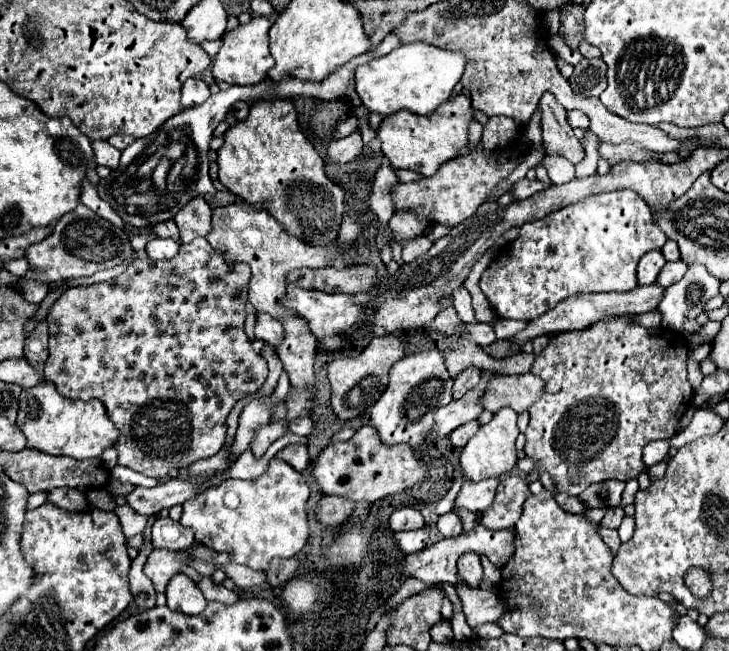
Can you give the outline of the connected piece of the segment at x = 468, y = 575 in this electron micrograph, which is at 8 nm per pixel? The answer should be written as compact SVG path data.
M464 553L458 559L458 575L462 575L462 581L468 587L472 587L472 589L480 587L480 581L482 581L482 575L484 575L480 557L476 553Z

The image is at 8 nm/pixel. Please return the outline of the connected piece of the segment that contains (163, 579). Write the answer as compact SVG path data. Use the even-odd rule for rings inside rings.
M152 549L144 565L144 573L152 579L156 591L164 591L172 575L180 571L180 565L186 561L186 551L174 553L166 549Z

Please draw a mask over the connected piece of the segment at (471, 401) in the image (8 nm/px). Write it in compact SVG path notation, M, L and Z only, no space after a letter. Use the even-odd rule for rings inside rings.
M482 371L482 381L478 383L478 387L470 389L462 399L448 403L446 407L440 407L436 411L436 421L434 427L426 433L426 439L442 439L446 435L450 435L456 427L460 427L462 423L468 423L472 419L476 419L482 413L482 407L478 405L478 399L482 397L482 391L486 389L486 381L490 379L492 371Z

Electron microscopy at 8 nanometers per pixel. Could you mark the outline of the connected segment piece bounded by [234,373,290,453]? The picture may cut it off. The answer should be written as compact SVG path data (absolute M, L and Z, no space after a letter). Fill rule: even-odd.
M282 373L276 391L274 391L270 397L262 397L262 399L254 397L254 399L244 407L244 411L242 411L242 415L240 415L238 433L236 433L236 439L234 439L234 445L238 445L240 453L244 453L244 451L248 449L248 443L252 441L252 435L254 435L254 431L258 429L258 425L270 421L270 413L272 413L274 405L280 401L280 393L286 393L288 389L290 389L288 375Z

